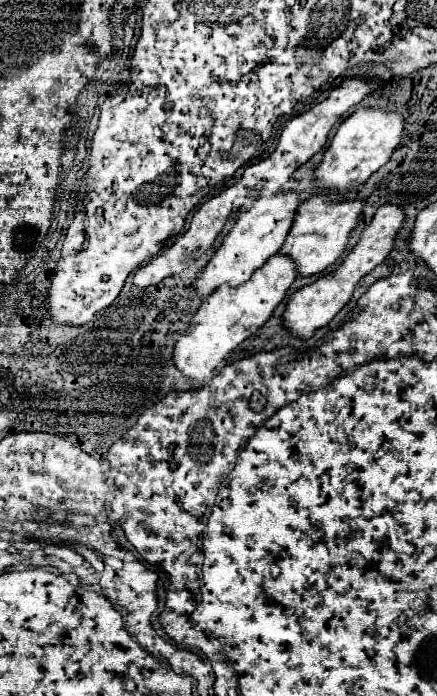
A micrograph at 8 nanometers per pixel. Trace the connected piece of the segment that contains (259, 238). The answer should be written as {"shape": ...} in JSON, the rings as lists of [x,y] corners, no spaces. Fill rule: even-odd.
{"shape":[[[280,192],[276,196],[256,200],[250,206],[250,210],[242,212],[234,228],[224,236],[220,248],[214,252],[214,256],[208,260],[204,270],[192,282],[196,294],[204,300],[212,292],[216,292],[222,284],[228,286],[244,284],[270,256],[278,254],[278,250],[286,240],[288,228],[292,228],[292,216],[296,214],[298,206],[300,206],[300,196],[296,192]]]}

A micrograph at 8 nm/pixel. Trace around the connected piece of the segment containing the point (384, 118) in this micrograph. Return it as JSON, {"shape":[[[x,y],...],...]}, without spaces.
{"shape":[[[358,108],[350,118],[346,118],[338,132],[334,134],[330,146],[326,148],[322,162],[314,170],[314,186],[322,190],[350,192],[364,184],[380,166],[384,166],[396,146],[400,144],[404,132],[404,120],[398,112],[386,112],[378,108]]]}

